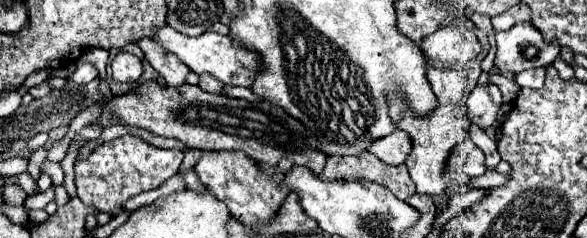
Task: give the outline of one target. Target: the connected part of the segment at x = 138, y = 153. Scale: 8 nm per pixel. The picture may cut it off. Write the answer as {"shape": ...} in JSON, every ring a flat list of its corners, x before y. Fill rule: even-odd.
{"shape":[[122,135,114,141,102,143,86,159,80,159,74,165,78,197,84,205,92,205,96,211,104,211,110,217,116,217,122,213,122,207,130,197,156,189,166,179,170,179,178,171,182,157,184,155,178,149,158,149,140,137]]}

